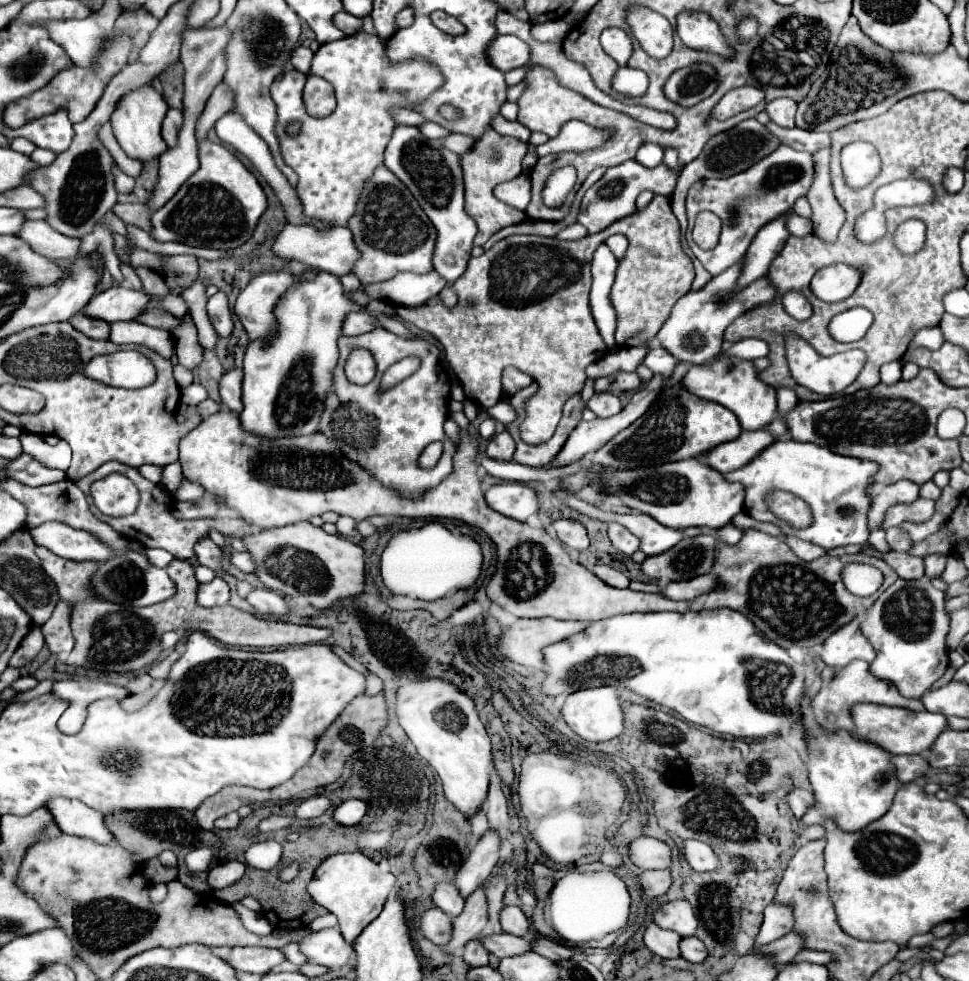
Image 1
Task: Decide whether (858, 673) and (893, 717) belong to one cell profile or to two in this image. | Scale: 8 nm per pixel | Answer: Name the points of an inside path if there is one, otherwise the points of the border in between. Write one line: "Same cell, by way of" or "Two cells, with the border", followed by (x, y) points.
Two cells, with the border (851, 732), (854, 731), (852, 707), (861, 702), (906, 708), (914, 711), (926, 711)

